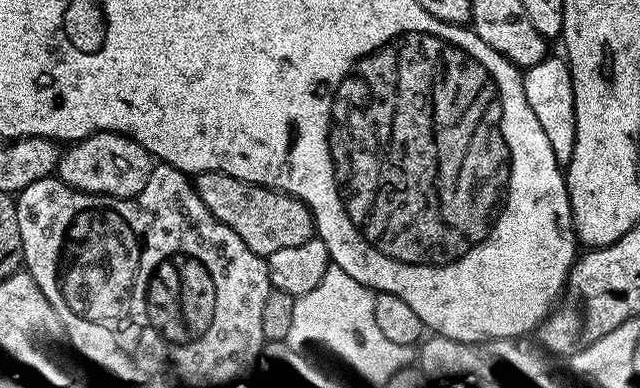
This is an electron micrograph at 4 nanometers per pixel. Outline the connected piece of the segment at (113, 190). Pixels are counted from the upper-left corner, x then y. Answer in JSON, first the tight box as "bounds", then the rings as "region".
{"bounds":[57,132,153,196],"region":[[[98,132],[72,143],[59,158],[57,175],[79,192],[92,192],[98,196],[136,196],[145,190],[153,167],[153,158],[136,140],[116,132]]]}

